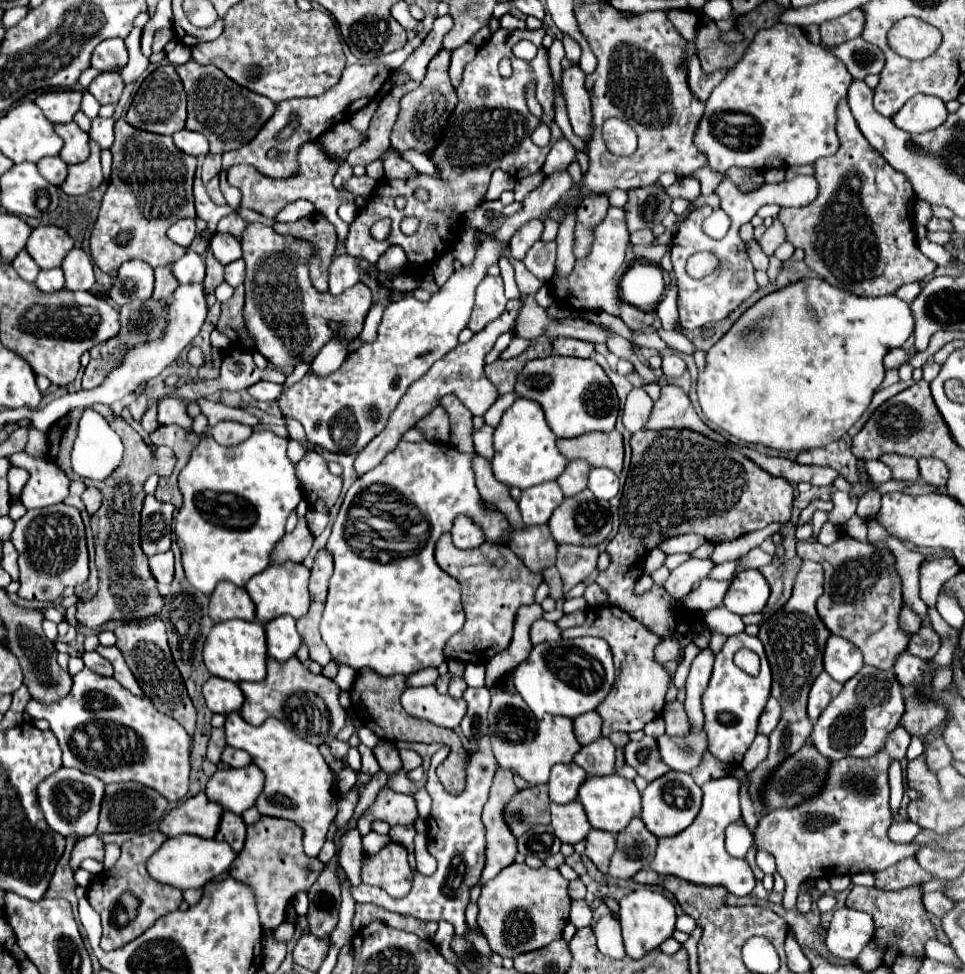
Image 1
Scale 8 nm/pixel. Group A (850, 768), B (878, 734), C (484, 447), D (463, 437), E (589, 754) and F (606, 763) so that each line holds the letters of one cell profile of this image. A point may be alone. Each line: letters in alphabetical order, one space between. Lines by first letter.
A
B
C
D
E F

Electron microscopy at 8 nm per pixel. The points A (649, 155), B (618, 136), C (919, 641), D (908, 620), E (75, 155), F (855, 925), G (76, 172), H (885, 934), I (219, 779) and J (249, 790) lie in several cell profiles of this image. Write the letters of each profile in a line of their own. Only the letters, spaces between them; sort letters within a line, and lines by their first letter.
A
B
C
D
E
F
G
H
I J

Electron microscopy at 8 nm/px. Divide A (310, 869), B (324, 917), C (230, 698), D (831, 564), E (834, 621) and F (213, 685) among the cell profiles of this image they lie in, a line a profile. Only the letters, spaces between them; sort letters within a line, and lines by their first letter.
A
B
C F
D E

